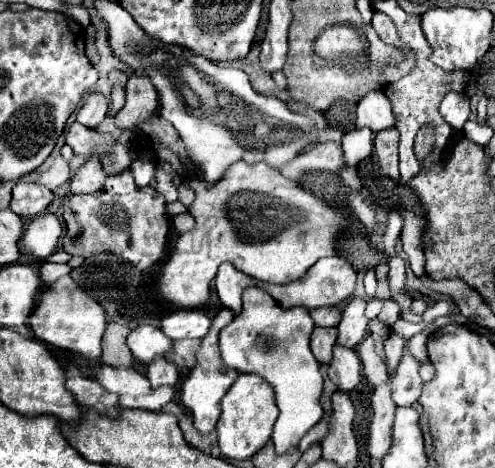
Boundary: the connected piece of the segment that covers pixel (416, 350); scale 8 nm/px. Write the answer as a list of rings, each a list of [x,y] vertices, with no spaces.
[[[420,332],[420,334],[414,334],[414,336],[408,340],[408,344],[406,344],[408,354],[410,354],[412,358],[416,358],[420,364],[422,364],[422,362],[428,362],[426,340],[428,340],[428,336],[424,336],[424,334]]]

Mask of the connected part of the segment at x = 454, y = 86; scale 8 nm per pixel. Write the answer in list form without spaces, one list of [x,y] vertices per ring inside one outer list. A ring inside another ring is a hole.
[[[416,28],[416,60],[418,60],[418,62],[416,62],[416,68],[414,68],[408,76],[400,78],[398,82],[390,84],[390,86],[384,90],[384,94],[388,96],[388,100],[390,100],[392,108],[394,108],[394,114],[398,116],[398,126],[396,126],[396,128],[398,128],[398,132],[400,132],[400,182],[404,182],[404,184],[406,184],[408,180],[412,180],[422,168],[430,168],[434,162],[440,160],[440,156],[442,156],[442,152],[444,152],[444,146],[448,144],[448,140],[450,140],[450,136],[452,136],[452,126],[440,116],[438,106],[440,106],[442,98],[444,98],[448,92],[464,92],[468,80],[472,78],[472,72],[470,72],[470,70],[464,70],[462,76],[448,76],[444,70],[440,70],[438,66],[434,66],[434,64],[428,60],[426,48],[430,48],[430,44],[428,44],[428,40],[426,40],[422,28]],[[426,124],[430,124],[430,126],[434,128],[434,132],[436,132],[436,150],[434,150],[432,156],[428,156],[426,160],[418,160],[418,158],[414,156],[414,136],[416,136],[416,132],[418,132],[422,126],[426,126]]]

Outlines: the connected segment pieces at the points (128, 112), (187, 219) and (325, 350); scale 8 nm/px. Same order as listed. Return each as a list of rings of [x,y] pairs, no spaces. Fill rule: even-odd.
[[[132,72],[126,82],[126,106],[116,114],[116,126],[124,130],[136,130],[154,114],[156,106],[158,94],[150,76]]]
[[[184,212],[184,214],[174,216],[174,218],[172,218],[172,224],[174,224],[174,228],[182,234],[182,232],[188,232],[188,230],[194,226],[194,218],[192,218],[190,212]]]
[[[314,328],[310,336],[312,354],[320,364],[328,364],[332,360],[332,348],[336,344],[336,328]]]

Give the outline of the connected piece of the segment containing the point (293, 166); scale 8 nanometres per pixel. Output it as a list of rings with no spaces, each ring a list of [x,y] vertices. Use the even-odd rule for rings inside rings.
[[[326,142],[300,154],[290,164],[286,164],[280,172],[282,176],[298,180],[302,174],[308,174],[308,172],[338,172],[344,166],[346,166],[346,160],[344,160],[342,148],[336,142]]]

